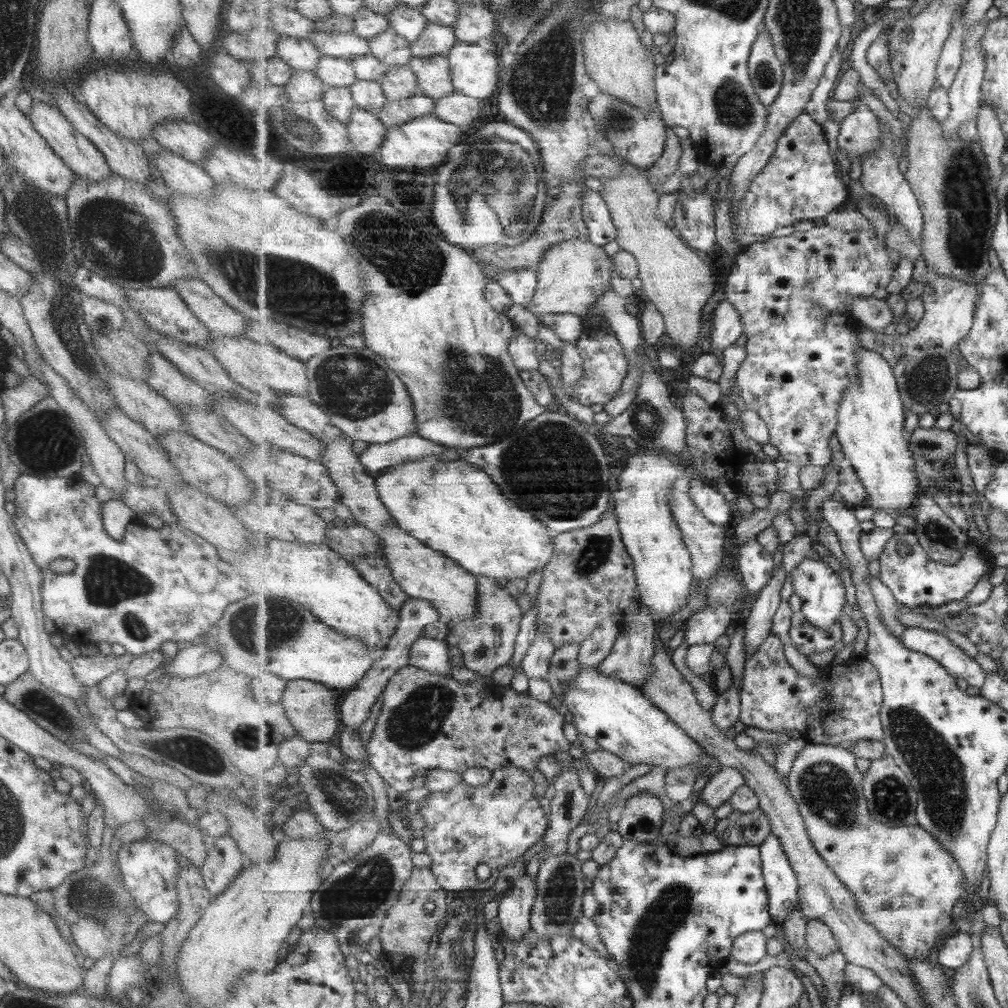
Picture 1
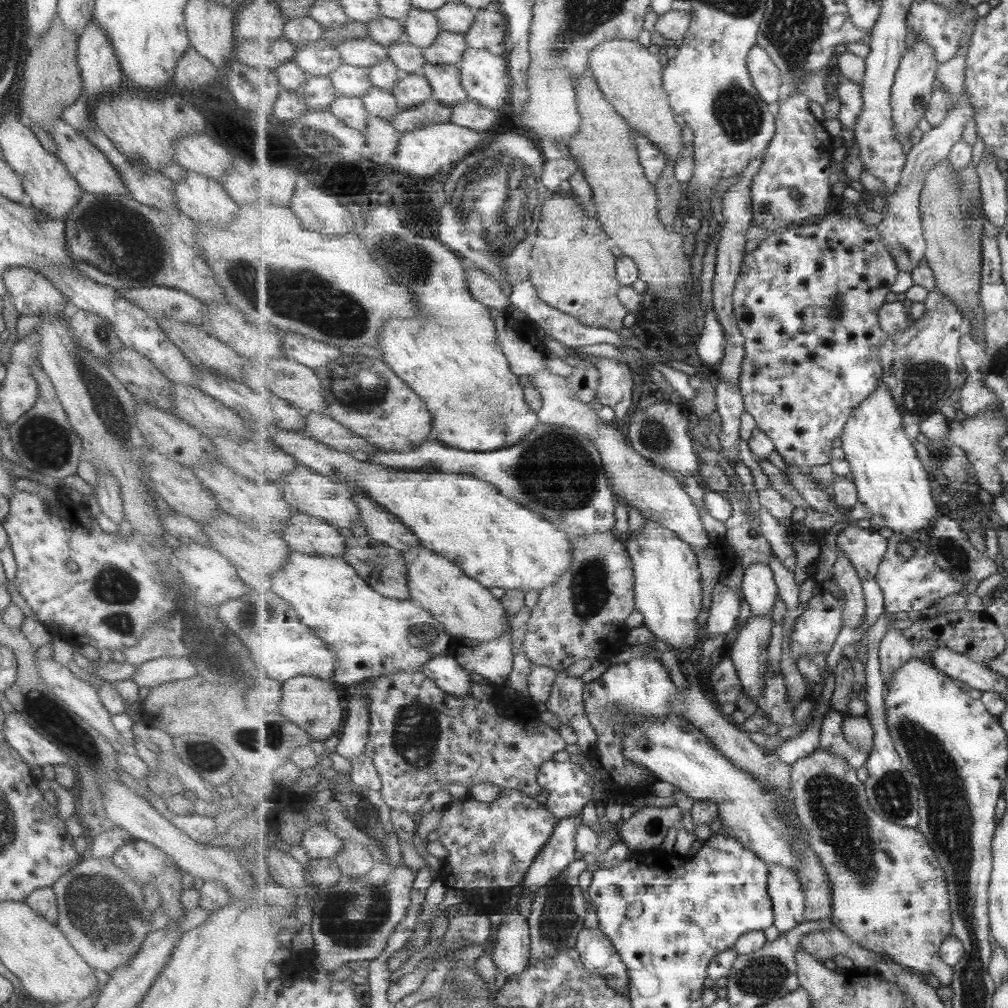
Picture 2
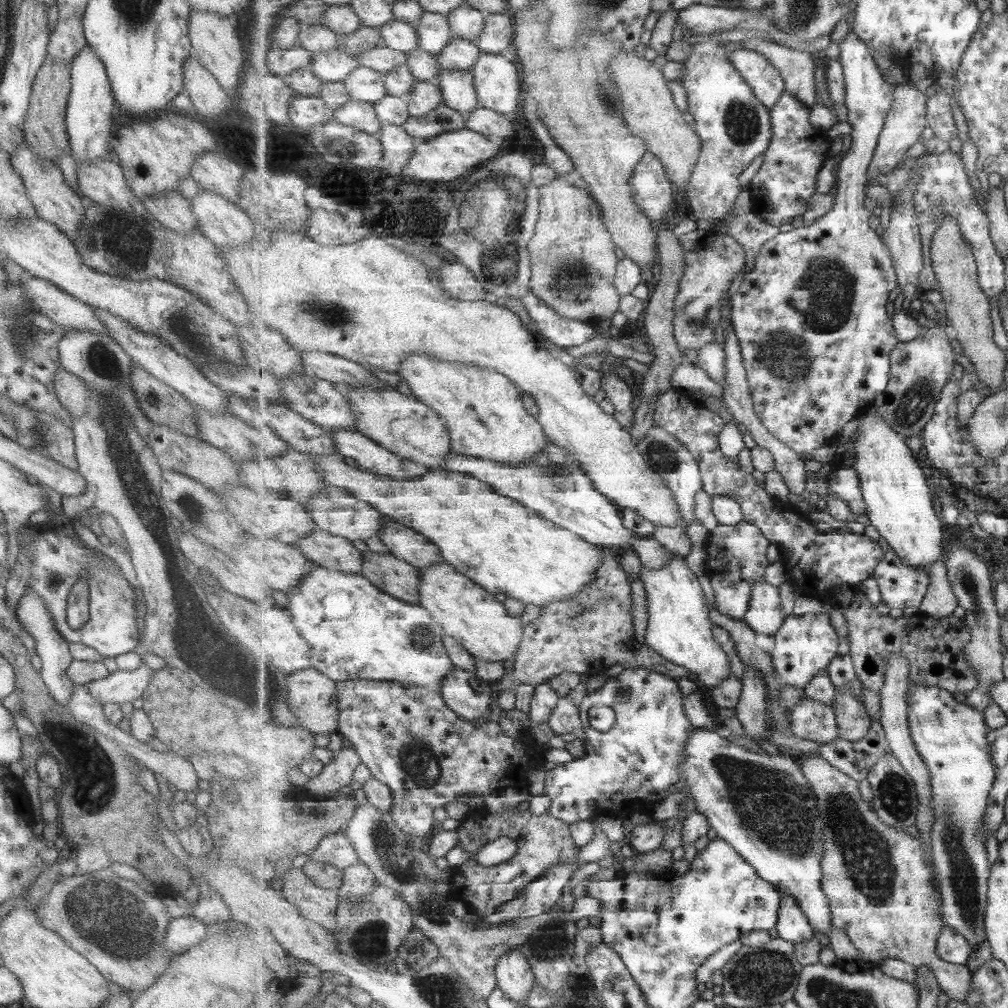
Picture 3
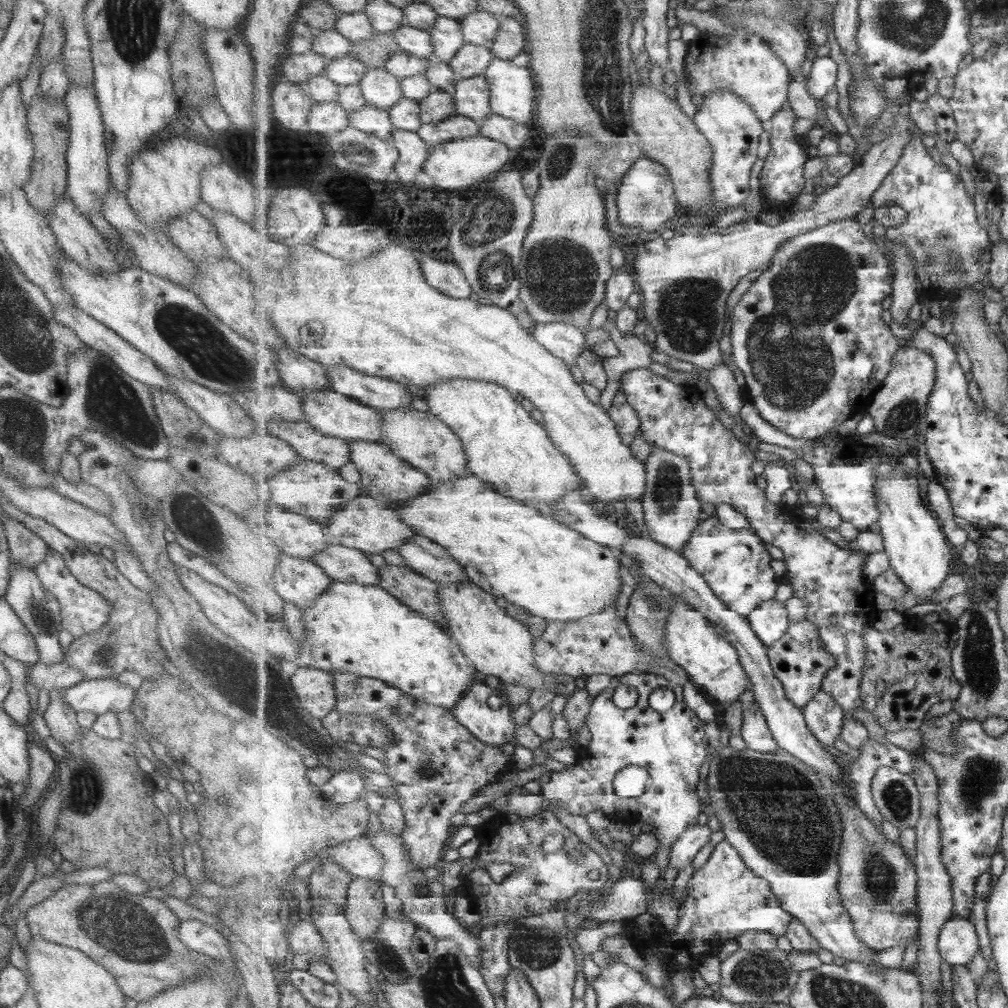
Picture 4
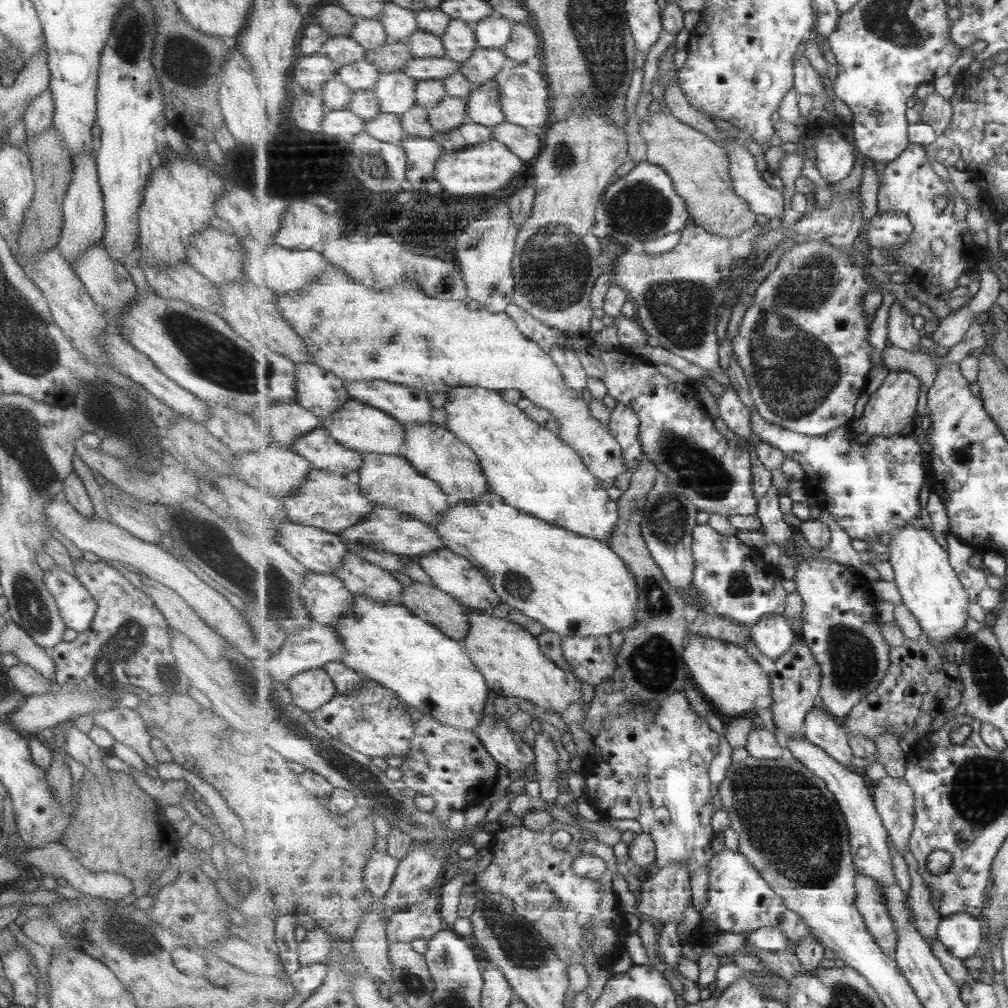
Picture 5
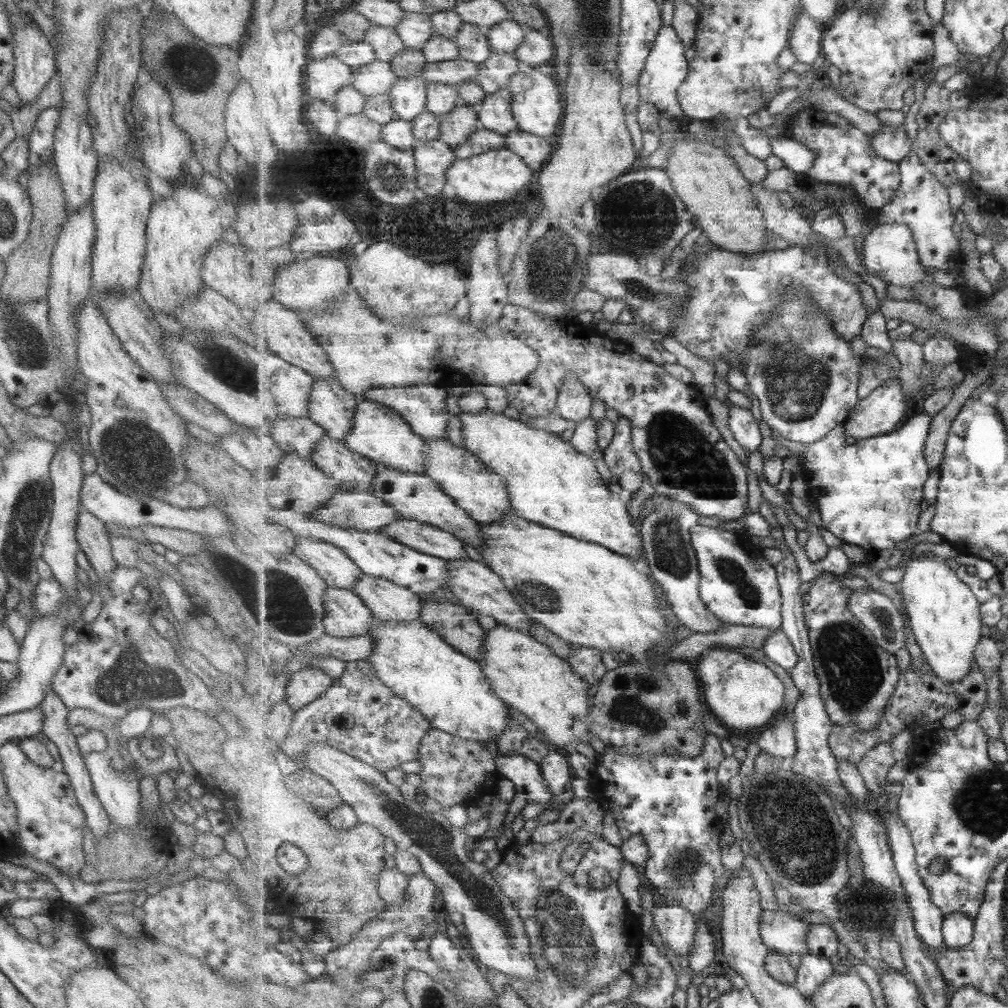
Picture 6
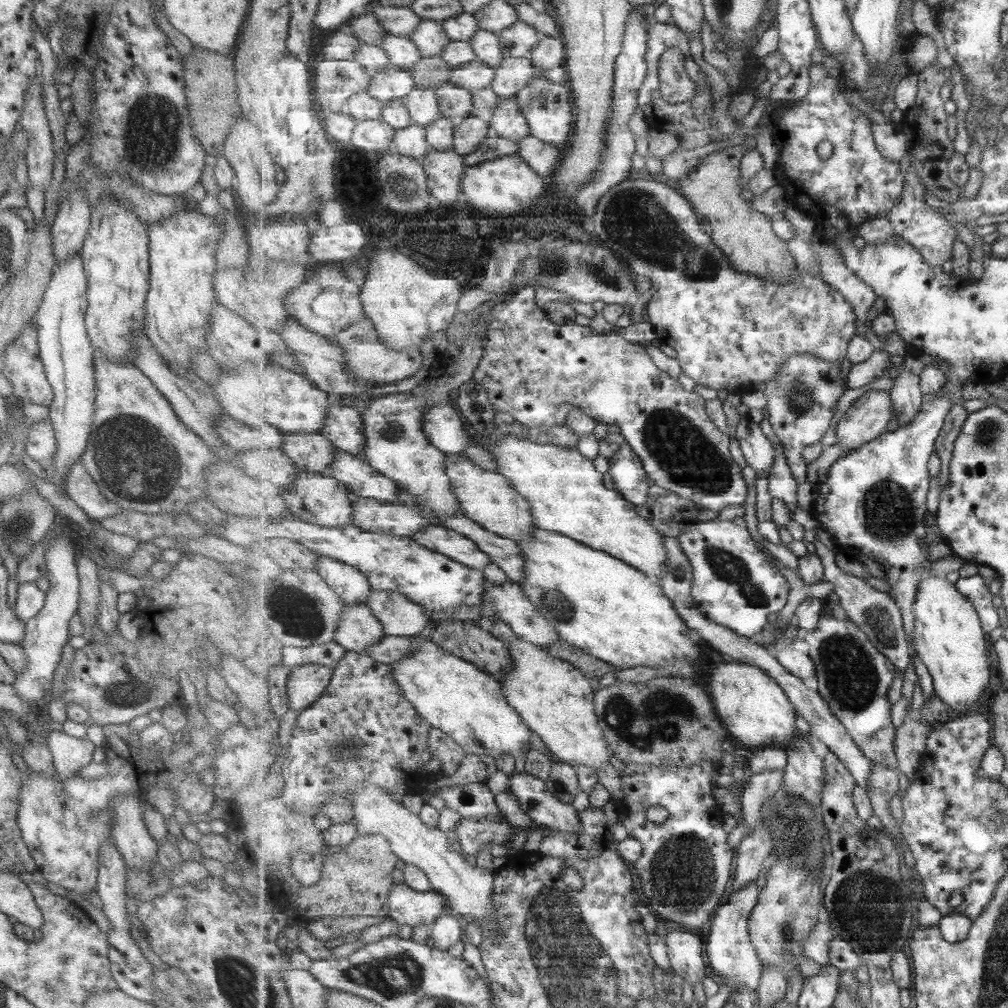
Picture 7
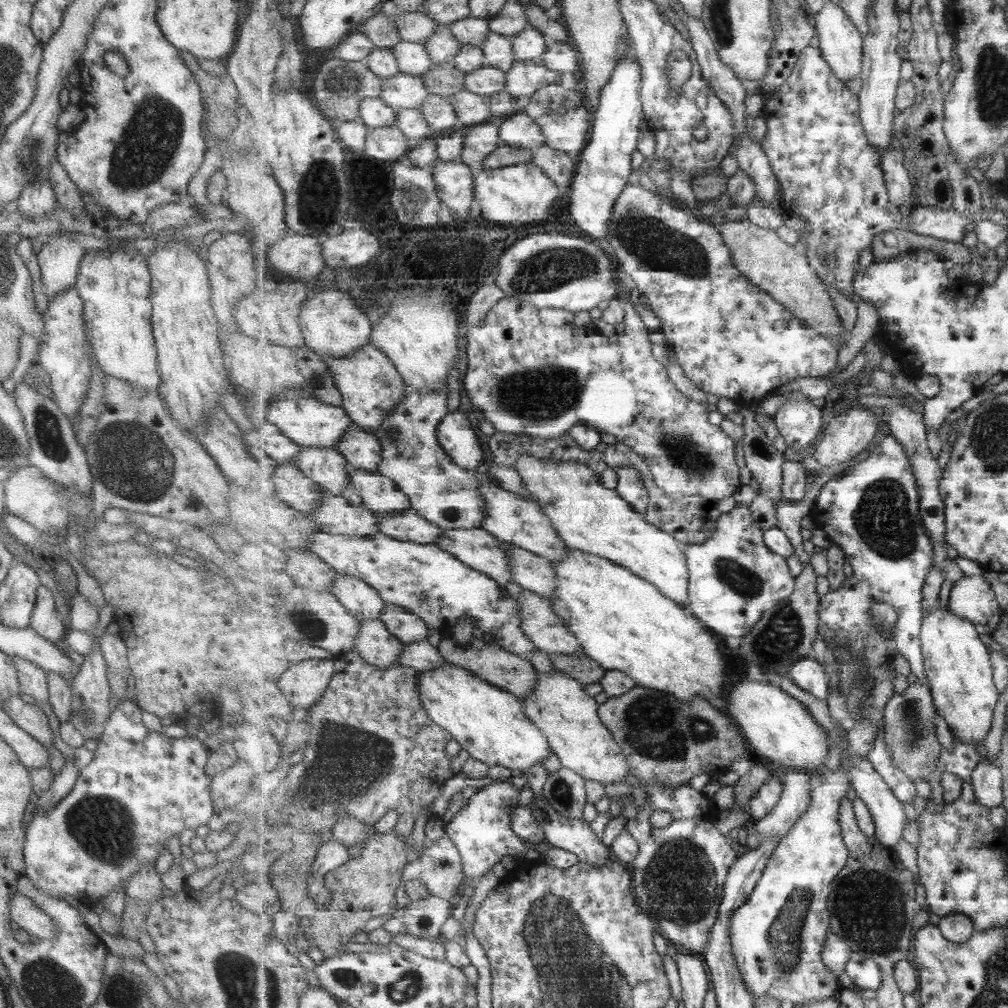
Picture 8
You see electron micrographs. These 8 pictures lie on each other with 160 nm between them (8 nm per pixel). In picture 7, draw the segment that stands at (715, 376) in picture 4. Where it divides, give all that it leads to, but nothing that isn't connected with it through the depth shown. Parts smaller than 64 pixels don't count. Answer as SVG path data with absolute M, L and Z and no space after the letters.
M747 414L743 415L735 429L748 466L755 471L757 479L761 478L761 473L769 471L775 464L774 442L766 434L761 423L753 422Z

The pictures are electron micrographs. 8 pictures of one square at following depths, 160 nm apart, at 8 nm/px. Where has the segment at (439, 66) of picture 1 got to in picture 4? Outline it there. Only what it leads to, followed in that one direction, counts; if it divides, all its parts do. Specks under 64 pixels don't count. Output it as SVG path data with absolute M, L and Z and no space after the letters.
M485 75L461 79L456 84L456 112L480 123L494 112L491 108L491 85Z

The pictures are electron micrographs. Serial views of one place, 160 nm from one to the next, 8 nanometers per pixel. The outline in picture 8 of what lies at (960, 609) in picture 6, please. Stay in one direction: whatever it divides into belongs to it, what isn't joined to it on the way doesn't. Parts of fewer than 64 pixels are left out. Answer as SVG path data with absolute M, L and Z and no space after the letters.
M936 604L923 620L921 638L937 713L947 721L953 736L984 751L1002 694L994 680L991 649L981 642L979 634L973 621L957 617L948 604L943 609Z

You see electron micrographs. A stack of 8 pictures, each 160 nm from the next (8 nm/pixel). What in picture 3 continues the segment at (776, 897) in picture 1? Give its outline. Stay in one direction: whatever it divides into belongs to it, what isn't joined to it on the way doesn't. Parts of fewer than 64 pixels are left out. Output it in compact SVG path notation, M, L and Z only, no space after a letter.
M782 894L782 907L780 910L780 919L778 920L776 930L778 936L787 943L793 945L813 940L815 937L815 929L809 922L809 917L805 914L798 902L788 894Z

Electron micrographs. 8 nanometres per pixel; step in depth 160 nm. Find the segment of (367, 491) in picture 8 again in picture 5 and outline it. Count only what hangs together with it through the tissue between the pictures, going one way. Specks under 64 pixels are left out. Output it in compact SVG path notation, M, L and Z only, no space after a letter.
M321 426L313 432L308 432L301 438L298 438L292 449L309 460L315 469L329 473L336 473L345 477L347 474L351 474L351 472L359 474L361 469L363 469L365 462L364 453L356 452L355 450L343 446L329 434L329 431L325 426Z

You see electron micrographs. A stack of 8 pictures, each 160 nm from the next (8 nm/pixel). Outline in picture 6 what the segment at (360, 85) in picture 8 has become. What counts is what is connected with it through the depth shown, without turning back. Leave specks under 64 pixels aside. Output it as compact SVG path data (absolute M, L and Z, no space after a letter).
M335 56L311 61L305 72L307 97L334 101L341 88L353 84L353 72L353 68L343 64Z

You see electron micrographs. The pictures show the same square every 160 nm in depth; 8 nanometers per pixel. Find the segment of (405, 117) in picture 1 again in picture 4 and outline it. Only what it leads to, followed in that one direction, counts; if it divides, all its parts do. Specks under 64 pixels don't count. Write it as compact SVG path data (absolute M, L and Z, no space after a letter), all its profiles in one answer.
M455 114L451 118L436 122L435 124L424 124L417 131L417 134L423 138L427 145L433 148L461 138L478 136L481 127L480 122Z

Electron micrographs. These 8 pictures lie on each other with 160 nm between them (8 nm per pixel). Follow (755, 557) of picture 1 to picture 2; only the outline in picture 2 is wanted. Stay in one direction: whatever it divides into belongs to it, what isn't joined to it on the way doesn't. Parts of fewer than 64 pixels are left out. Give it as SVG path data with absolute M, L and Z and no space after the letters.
M756 562L743 574L741 589L750 606L752 616L769 616L775 610L779 597L778 584L773 569L767 564Z

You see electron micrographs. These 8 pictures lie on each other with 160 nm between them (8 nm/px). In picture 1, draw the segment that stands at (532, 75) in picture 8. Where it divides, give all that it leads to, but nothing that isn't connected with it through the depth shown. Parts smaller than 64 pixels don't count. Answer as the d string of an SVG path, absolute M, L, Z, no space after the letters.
M430 23L417 43L412 44L415 58L429 58L436 55L448 56L458 43L455 27Z

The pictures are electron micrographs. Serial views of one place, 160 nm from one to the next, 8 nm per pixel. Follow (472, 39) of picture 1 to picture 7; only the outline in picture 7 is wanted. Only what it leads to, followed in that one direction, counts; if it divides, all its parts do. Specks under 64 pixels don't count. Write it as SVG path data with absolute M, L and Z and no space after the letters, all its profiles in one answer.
M541 34L541 41L531 52L530 59L537 70L547 71L553 68L565 68L566 57L566 45L562 35L549 37Z

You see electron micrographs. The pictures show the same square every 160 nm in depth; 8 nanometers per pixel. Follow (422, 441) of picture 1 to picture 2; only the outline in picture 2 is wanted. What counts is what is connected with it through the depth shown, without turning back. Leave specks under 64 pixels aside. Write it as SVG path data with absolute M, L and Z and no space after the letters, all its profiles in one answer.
M540 422L531 434L528 434L519 444L509 448L501 448L491 452L469 452L444 445L435 438L429 438L411 452L393 452L382 450L369 458L379 465L387 465L399 470L418 470L428 466L437 468L437 473L463 473L472 475L481 481L501 488L505 497L524 505L532 512L540 513L545 520L550 520L561 529L574 537L589 537L599 533L615 532L615 497L616 493L609 485L609 474L605 471L601 453L588 436L568 426L543 424Z

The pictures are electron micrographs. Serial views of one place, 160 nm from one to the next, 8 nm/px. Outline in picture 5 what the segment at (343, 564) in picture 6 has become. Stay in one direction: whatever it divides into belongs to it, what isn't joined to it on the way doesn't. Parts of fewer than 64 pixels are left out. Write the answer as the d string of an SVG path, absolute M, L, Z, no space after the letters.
M291 520L285 522L276 540L313 572L337 574L349 552L339 534Z

